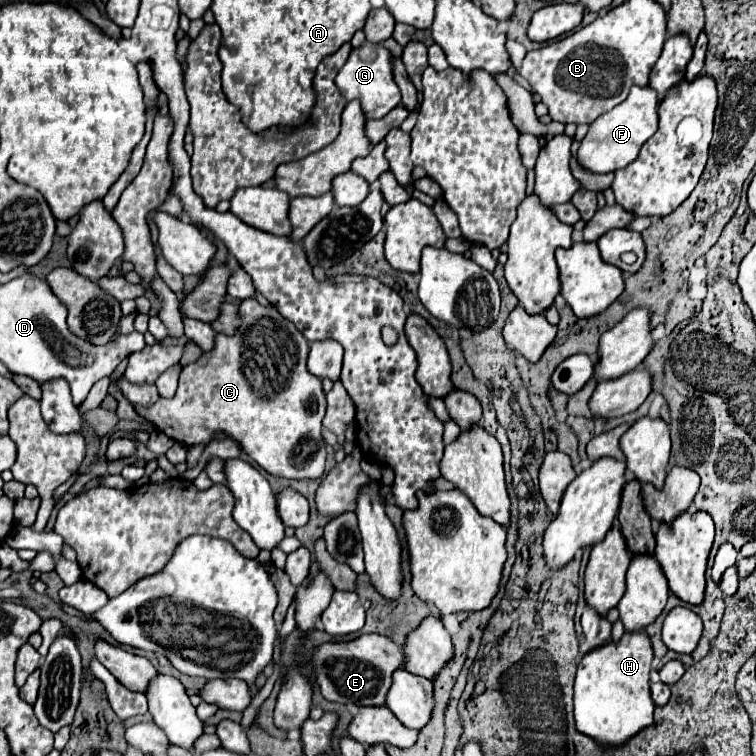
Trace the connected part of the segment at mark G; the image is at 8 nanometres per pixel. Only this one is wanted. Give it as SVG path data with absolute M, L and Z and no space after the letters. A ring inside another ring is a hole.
M364 41L360 47L352 49L348 61L340 67L336 75L336 85L338 89L342 89L346 101L352 101L352 99L362 101L362 109L368 119L380 119L400 103L400 89L392 75L390 51L376 43Z

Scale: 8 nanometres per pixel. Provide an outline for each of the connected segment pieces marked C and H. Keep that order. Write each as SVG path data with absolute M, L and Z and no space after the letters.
M246 299L240 303L240 315L244 323L236 335L228 337L218 333L216 347L210 353L182 367L178 391L172 399L158 399L148 407L134 405L134 409L140 417L148 419L182 445L208 445L216 433L224 433L270 475L284 479L318 479L324 475L326 467L326 447L320 435L326 395L322 391L322 381L306 369L308 341L290 321L282 319L272 305L262 307L256 299Z
M624 633L618 643L586 653L574 681L574 721L576 729L594 739L602 749L622 747L644 727L652 725L654 701L650 697L652 645L646 633Z

